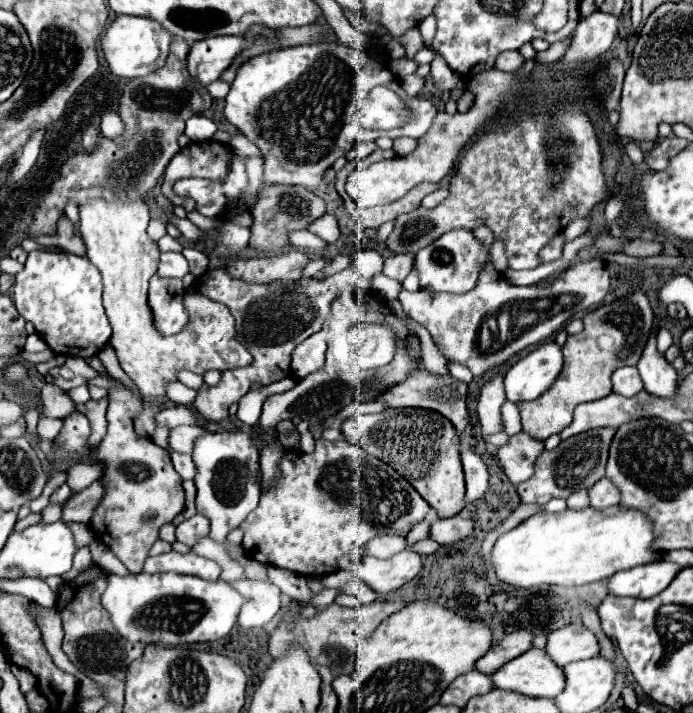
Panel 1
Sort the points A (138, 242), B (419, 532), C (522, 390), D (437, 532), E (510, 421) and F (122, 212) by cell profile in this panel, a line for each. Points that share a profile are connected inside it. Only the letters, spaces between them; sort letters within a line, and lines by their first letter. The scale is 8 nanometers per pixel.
A F
B
C
D
E

